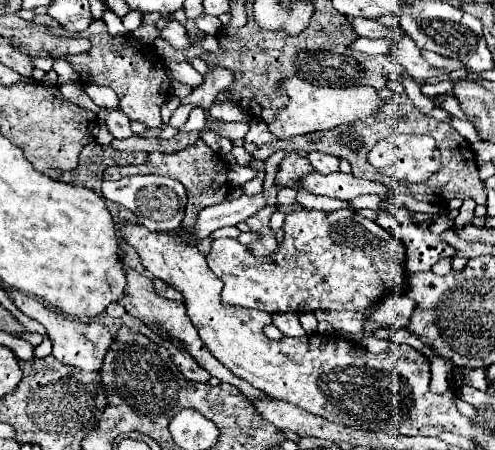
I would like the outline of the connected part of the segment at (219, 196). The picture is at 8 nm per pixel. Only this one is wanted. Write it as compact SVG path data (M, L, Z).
M197 140L193 146L187 146L185 150L179 150L173 154L151 152L151 154L147 154L145 164L141 164L141 166L107 168L103 178L105 180L119 180L123 176L133 176L133 174L165 174L169 178L179 180L187 188L187 208L185 208L185 218L181 224L185 230L193 230L199 212L203 208L207 208L209 204L219 204L219 202L227 200L227 192L229 192L229 188L227 188L227 164L203 140Z

